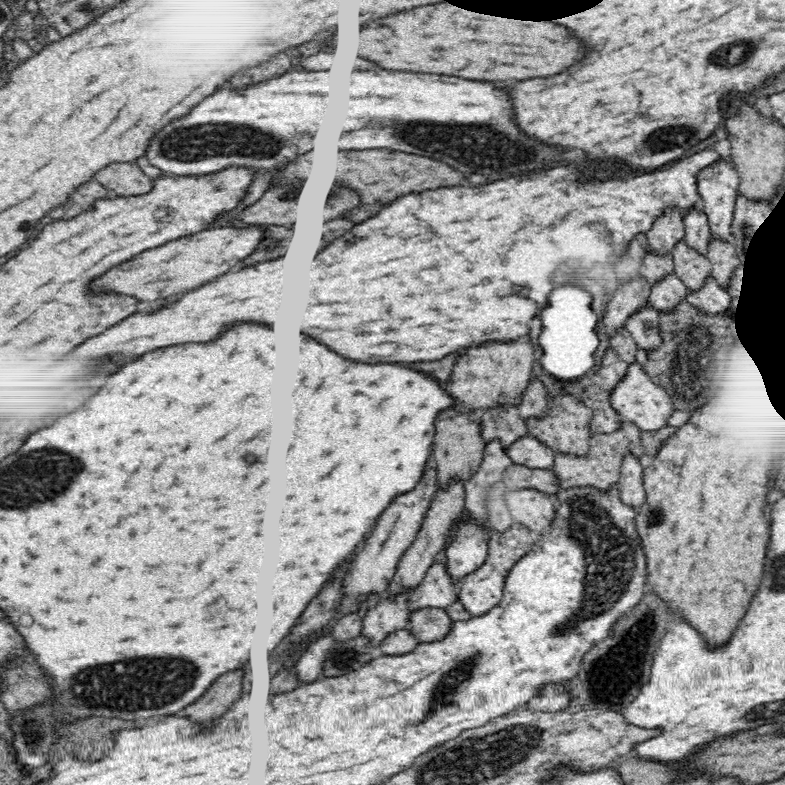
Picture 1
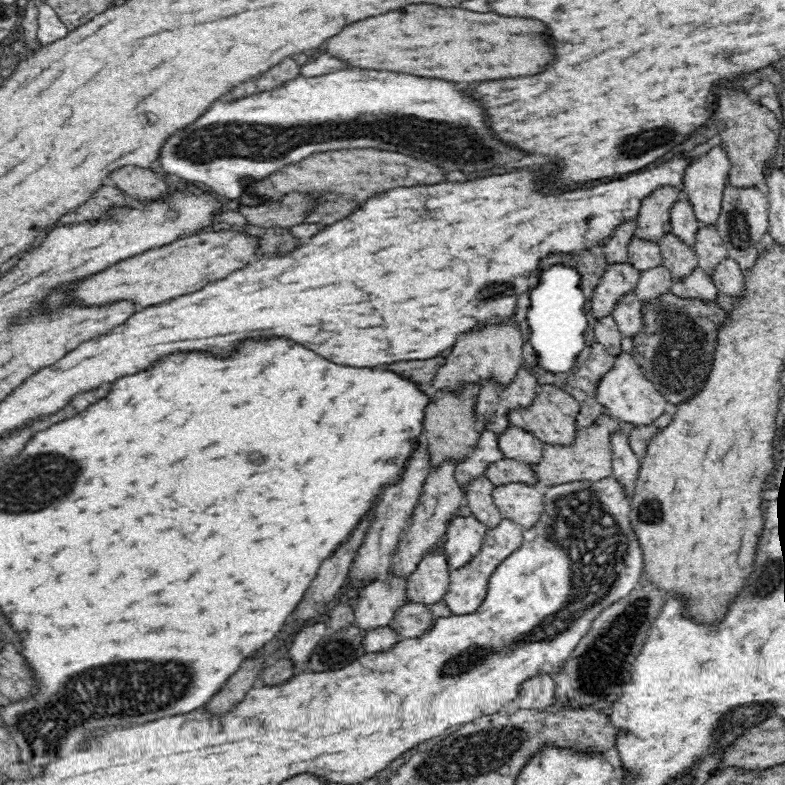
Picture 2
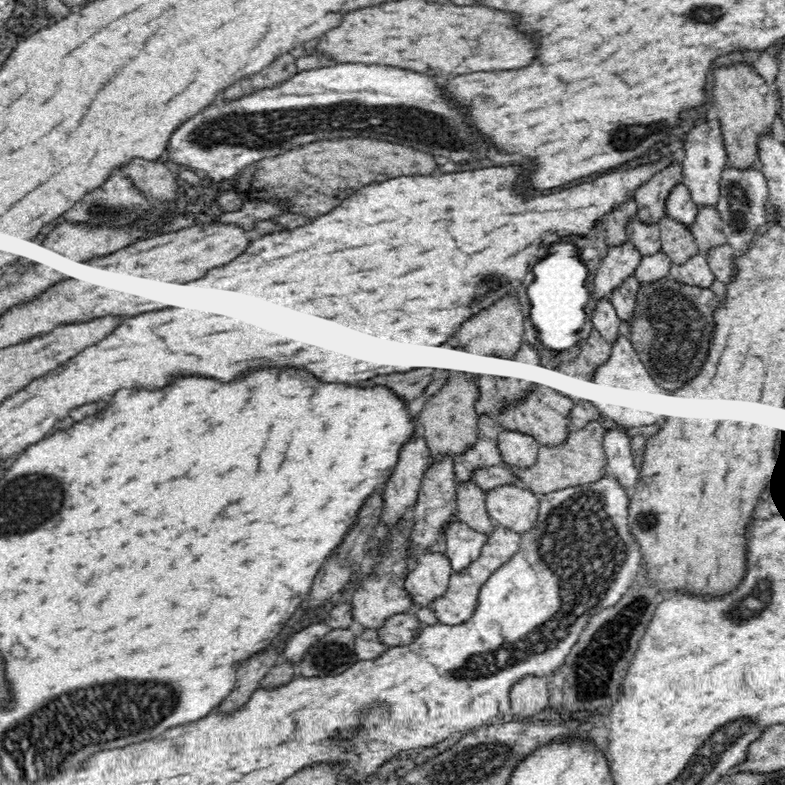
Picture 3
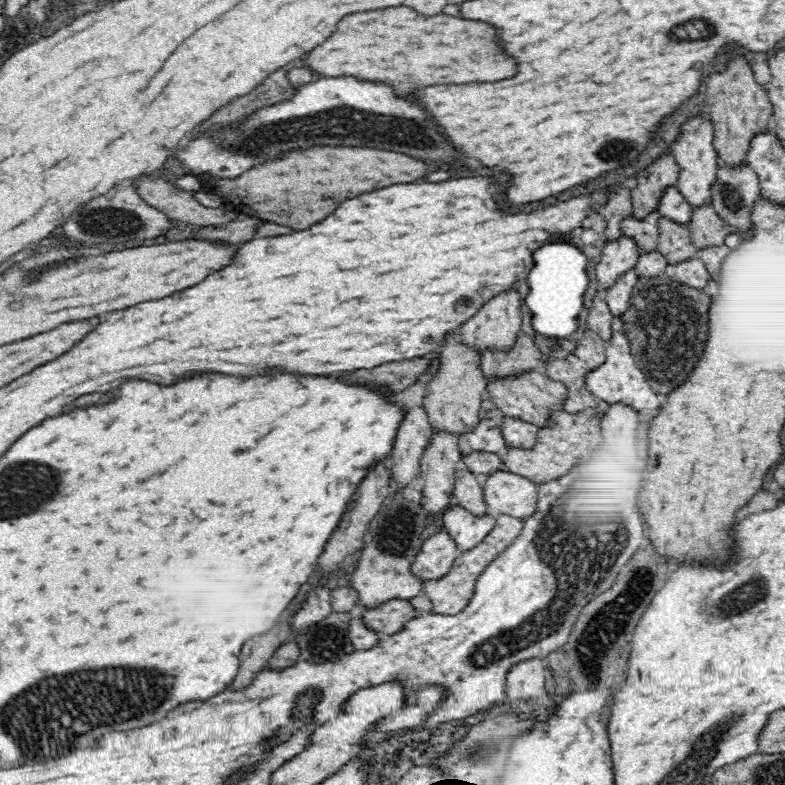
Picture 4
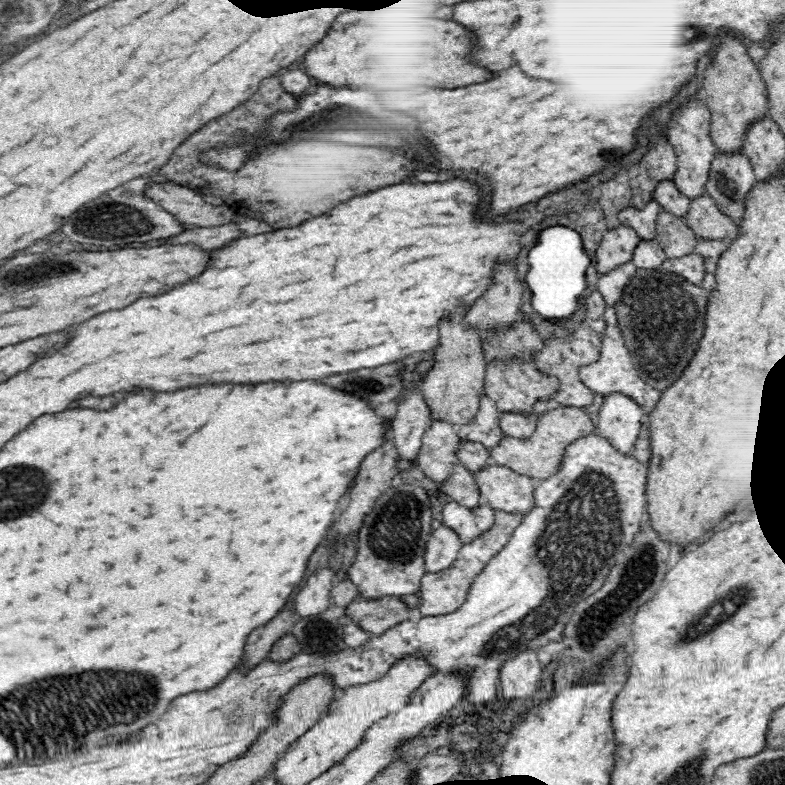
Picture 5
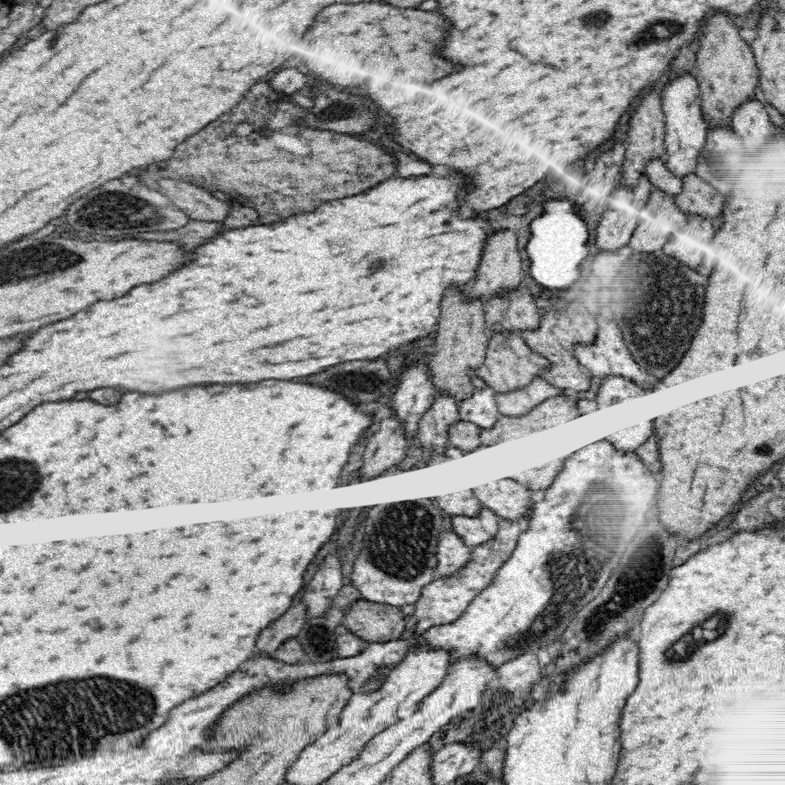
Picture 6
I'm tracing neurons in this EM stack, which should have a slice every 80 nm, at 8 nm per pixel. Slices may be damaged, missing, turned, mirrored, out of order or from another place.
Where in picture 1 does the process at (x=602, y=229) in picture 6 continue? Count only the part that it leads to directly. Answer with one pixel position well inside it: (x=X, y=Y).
(x=628, y=300)

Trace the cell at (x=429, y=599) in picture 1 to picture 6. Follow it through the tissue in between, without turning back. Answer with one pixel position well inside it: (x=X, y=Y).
(x=453, y=554)

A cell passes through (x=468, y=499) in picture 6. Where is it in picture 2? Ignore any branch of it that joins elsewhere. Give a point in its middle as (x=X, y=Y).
(x=479, y=502)

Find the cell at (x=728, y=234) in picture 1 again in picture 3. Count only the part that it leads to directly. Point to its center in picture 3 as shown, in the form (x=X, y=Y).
(x=705, y=156)

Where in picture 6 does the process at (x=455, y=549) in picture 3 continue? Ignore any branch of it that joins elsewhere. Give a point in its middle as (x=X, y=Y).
(x=476, y=532)

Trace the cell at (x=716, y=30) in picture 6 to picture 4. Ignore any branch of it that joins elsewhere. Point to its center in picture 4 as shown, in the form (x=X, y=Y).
(x=739, y=108)

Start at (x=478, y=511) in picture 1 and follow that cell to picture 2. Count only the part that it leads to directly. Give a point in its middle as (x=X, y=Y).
(x=486, y=452)

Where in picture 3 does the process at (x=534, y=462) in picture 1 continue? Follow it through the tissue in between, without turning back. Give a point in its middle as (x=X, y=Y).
(x=517, y=449)

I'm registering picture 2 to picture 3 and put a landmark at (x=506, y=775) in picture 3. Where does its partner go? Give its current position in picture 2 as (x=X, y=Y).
(x=509, y=764)

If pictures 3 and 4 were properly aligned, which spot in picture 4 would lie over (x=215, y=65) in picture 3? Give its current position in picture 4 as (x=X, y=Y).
(x=212, y=77)

